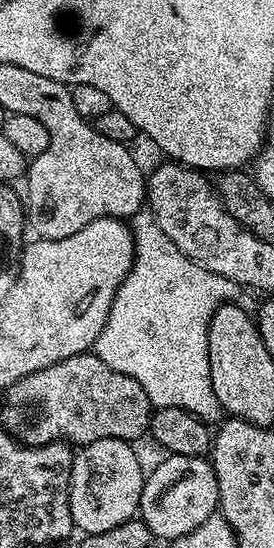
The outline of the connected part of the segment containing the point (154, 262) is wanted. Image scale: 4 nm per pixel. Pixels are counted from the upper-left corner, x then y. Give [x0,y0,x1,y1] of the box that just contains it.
[93,210,237,422]

